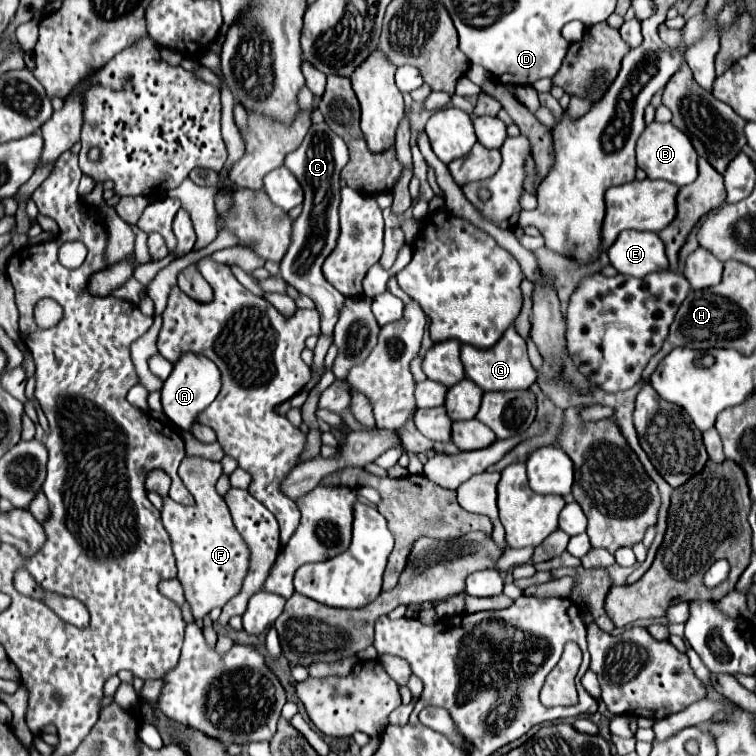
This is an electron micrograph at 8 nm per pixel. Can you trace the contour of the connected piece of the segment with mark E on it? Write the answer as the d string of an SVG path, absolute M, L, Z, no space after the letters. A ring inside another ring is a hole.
M623 231L607 249L611 265L629 277L645 277L653 271L669 269L665 245L657 233Z

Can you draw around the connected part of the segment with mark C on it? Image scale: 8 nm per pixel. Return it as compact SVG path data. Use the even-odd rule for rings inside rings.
M325 121L311 125L303 143L285 159L285 167L293 171L305 191L305 203L303 213L293 223L293 243L291 251L283 257L281 277L299 293L315 301L317 311L321 313L321 333L333 333L345 301L345 297L323 277L321 265L335 249L335 241L339 237L339 173L347 161L349 151L345 141L335 135Z

